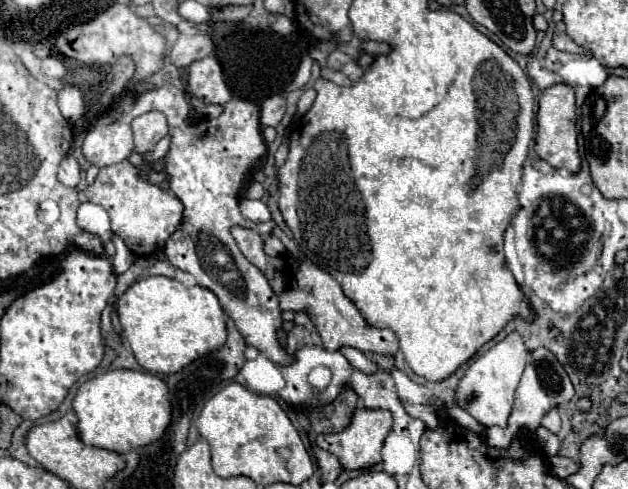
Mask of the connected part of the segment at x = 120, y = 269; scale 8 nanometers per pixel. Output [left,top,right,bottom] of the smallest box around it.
[111,240,133,274]

